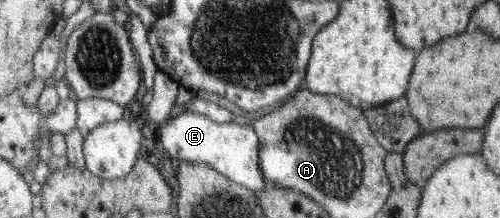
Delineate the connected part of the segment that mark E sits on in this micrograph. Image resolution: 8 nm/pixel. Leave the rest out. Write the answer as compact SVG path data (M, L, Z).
M185 109L183 112L176 112L174 117L160 125L156 132L160 140L159 147L162 147L168 156L172 156L172 161L205 163L225 174L233 182L246 186L256 193L272 187L265 180L260 168L261 143L258 133L251 125L242 123L240 119L220 124L204 114Z

